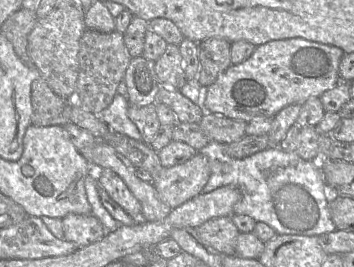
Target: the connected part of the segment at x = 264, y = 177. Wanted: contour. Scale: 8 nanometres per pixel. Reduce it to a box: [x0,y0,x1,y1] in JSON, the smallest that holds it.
[199,141,337,236]

